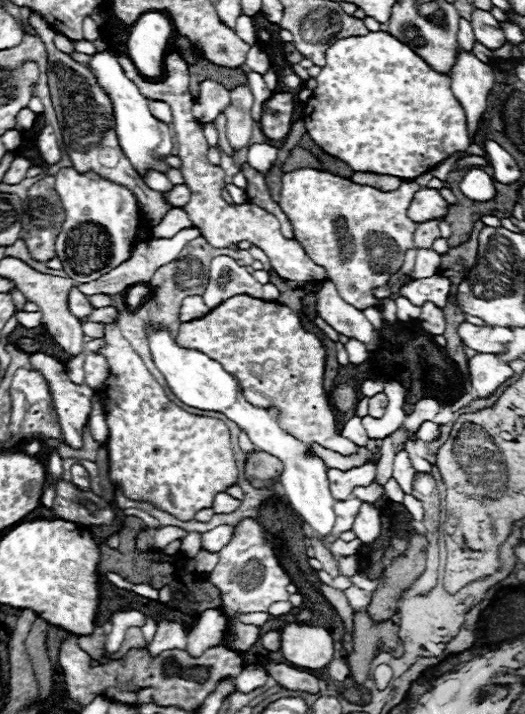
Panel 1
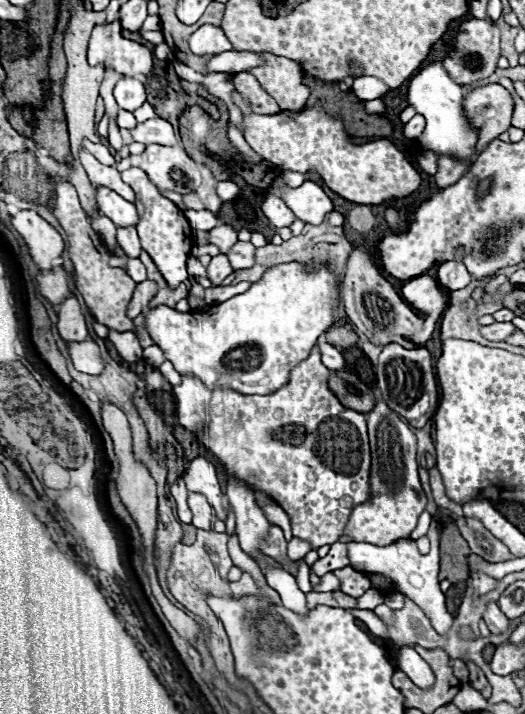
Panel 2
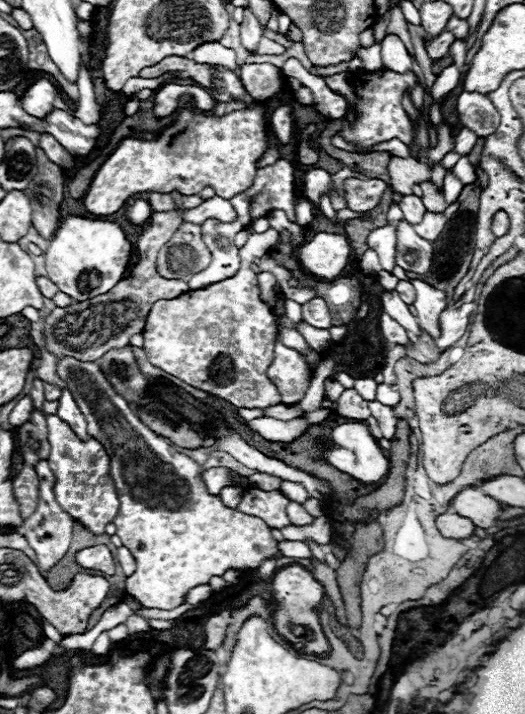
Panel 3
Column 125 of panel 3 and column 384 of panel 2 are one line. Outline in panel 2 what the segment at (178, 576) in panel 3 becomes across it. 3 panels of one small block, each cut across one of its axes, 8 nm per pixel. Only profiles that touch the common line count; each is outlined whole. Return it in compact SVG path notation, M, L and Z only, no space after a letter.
M378 398L372 412L366 414L370 448L372 448L372 470L370 488L372 498L352 510L350 522L346 526L346 536L356 542L370 542L376 546L388 546L396 540L410 538L410 532L418 526L418 516L426 508L426 496L418 480L416 462L416 436L398 412L388 408L384 398Z

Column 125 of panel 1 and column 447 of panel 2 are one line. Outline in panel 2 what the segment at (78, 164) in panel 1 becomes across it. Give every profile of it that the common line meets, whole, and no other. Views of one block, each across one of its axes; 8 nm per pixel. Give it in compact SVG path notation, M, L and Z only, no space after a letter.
M438 156L438 172L434 174L436 178L436 184L438 188L446 188L446 186L452 186L456 180L460 180L466 170L468 170L468 162L464 160L456 160L452 156Z

